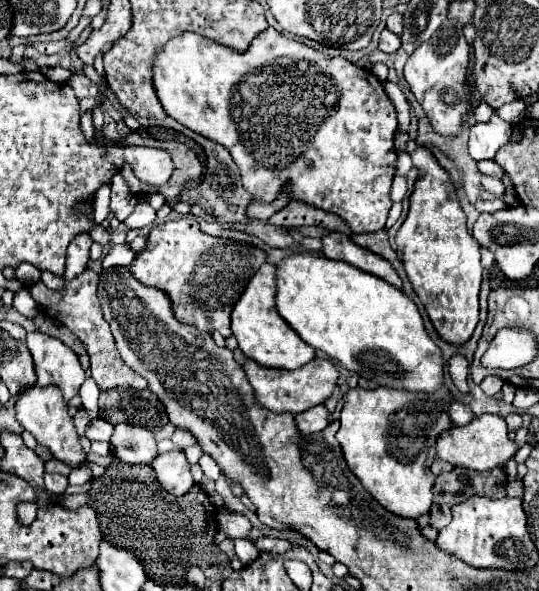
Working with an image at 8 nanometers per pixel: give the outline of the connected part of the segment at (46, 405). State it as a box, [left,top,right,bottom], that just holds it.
[17,386,87,468]

